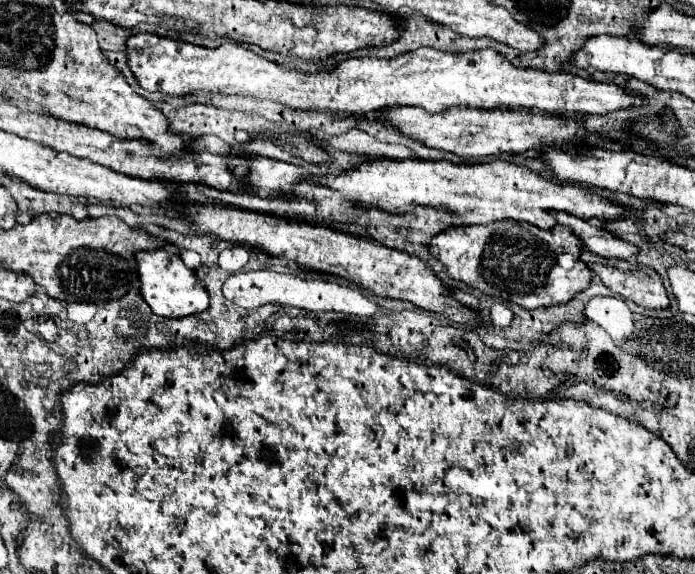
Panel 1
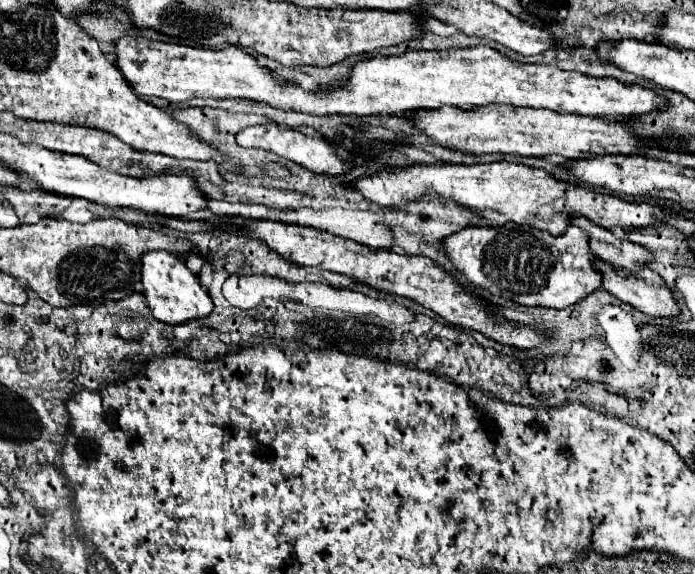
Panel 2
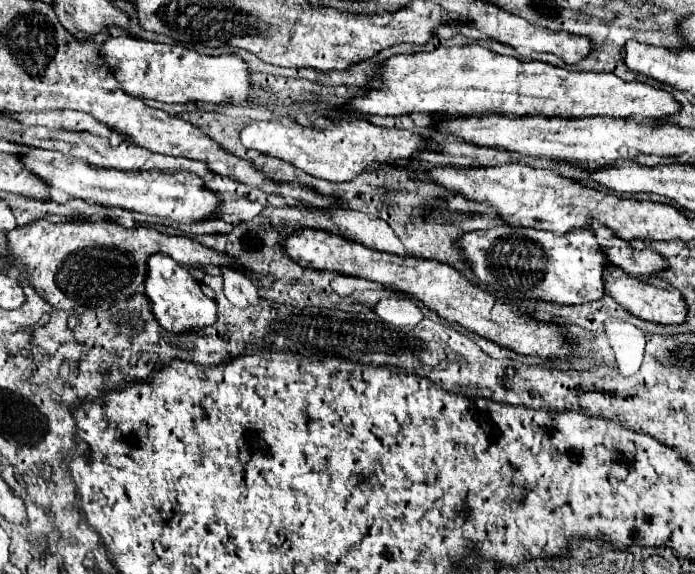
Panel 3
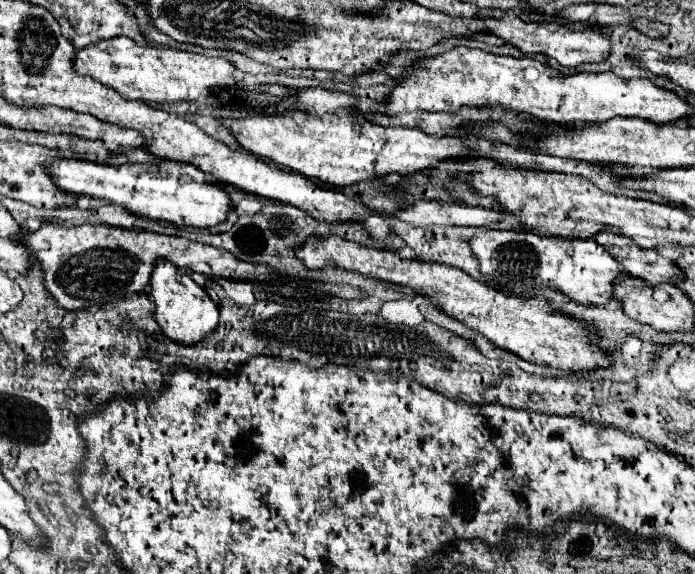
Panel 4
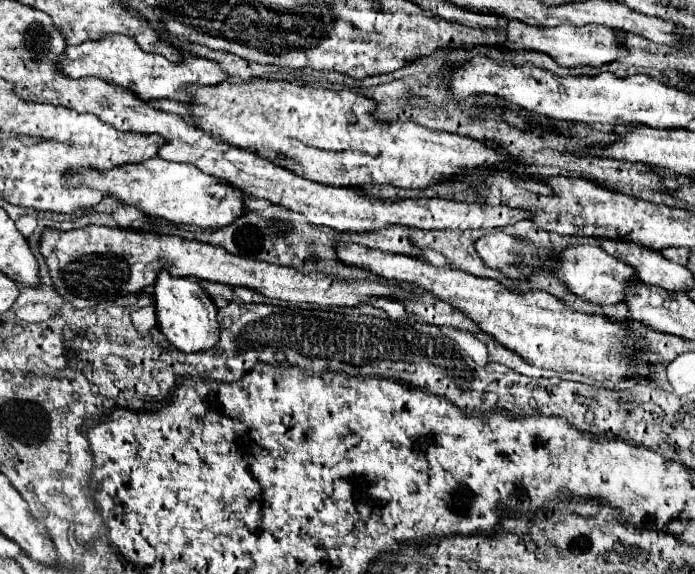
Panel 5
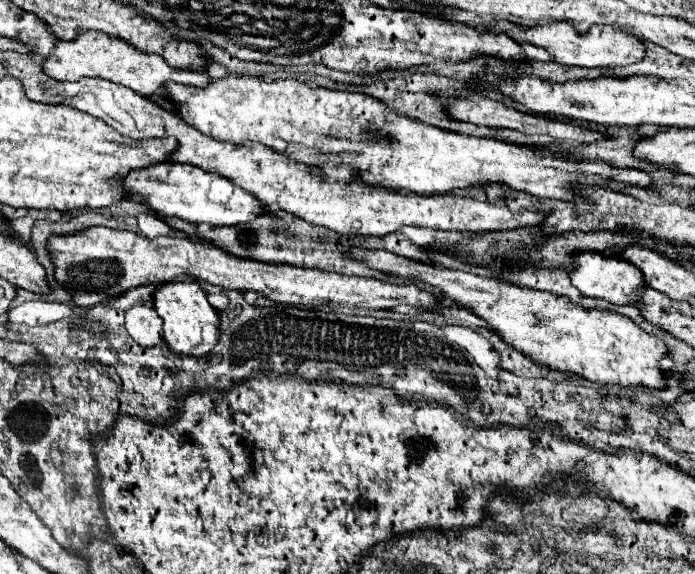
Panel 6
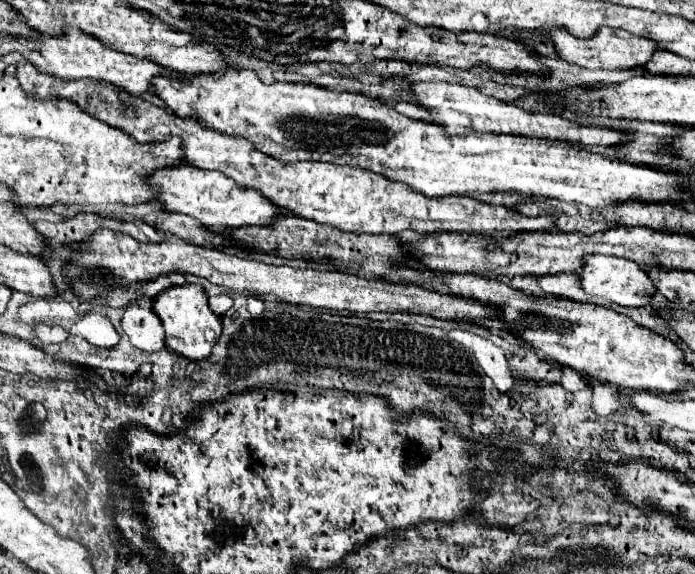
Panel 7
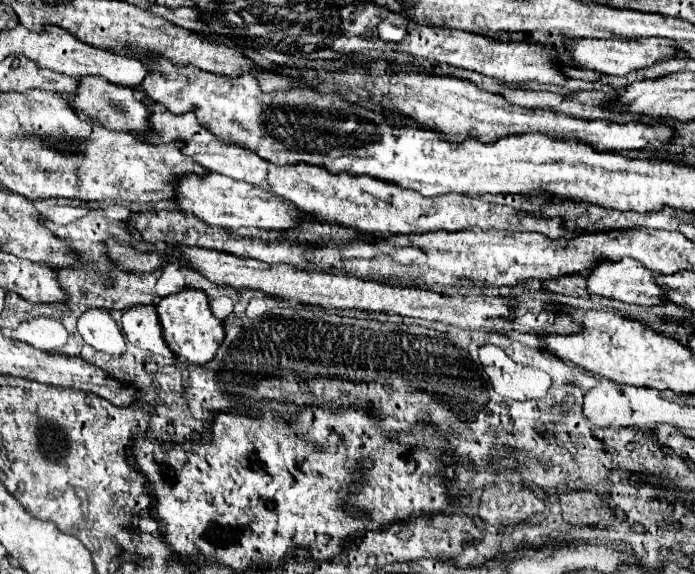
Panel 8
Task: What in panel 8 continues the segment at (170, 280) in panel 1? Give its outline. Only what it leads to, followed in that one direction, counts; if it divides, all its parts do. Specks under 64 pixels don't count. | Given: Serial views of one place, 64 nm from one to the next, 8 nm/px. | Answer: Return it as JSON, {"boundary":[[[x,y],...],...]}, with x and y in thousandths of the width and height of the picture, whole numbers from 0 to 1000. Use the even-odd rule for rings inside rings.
{"boundary":[[[265,502],[253,512],[242,512],[230,519],[230,526],[224,530],[224,544],[236,575],[236,592],[242,606],[250,613],[250,620],[259,620],[276,634],[296,634],[308,624],[317,592],[322,592],[322,568],[305,547],[294,505]]]}

